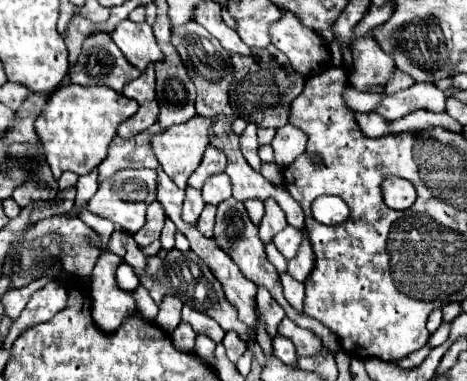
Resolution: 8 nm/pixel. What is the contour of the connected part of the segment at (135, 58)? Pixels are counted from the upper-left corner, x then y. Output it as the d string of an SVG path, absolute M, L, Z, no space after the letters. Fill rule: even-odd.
M122 20L110 36L126 60L140 70L162 60L162 52L152 34L152 26L146 22L136 24L132 20Z

